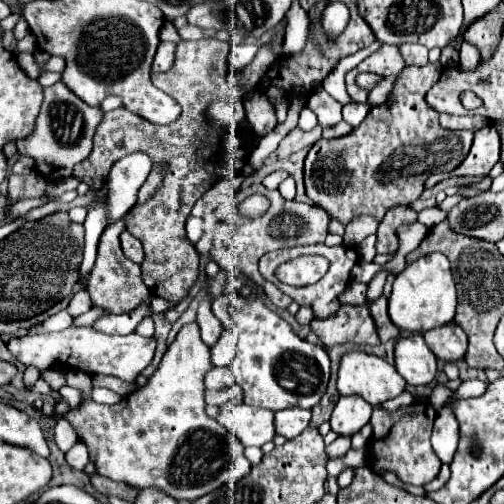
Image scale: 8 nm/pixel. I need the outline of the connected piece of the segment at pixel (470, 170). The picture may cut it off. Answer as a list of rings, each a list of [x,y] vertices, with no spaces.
[[[487,125],[475,131],[473,147],[467,159],[457,169],[453,169],[447,177],[459,177],[459,175],[487,177],[493,165],[499,161],[499,155],[501,155],[501,137],[493,125]]]

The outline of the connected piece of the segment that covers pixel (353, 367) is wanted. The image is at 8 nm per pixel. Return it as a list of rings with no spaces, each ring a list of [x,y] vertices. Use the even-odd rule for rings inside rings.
[[[347,351],[339,363],[339,379],[337,391],[341,395],[361,395],[367,403],[379,405],[387,399],[393,399],[405,391],[405,379],[397,373],[393,365],[377,355],[369,355],[365,351]]]

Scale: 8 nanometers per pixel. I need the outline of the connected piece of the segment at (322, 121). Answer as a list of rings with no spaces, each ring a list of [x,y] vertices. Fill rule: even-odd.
[[[323,89],[321,91],[315,91],[311,97],[309,97],[309,109],[317,115],[319,119],[319,125],[323,129],[327,127],[333,127],[341,121],[341,103],[335,101],[329,93],[325,93]]]

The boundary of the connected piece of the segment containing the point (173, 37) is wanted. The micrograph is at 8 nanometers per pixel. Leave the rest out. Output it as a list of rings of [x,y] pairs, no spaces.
[[[167,21],[167,23],[163,25],[163,29],[161,29],[161,41],[171,41],[171,43],[179,43],[179,41],[181,41],[181,37],[179,37],[179,33],[177,33],[177,29],[173,27],[171,21]]]

